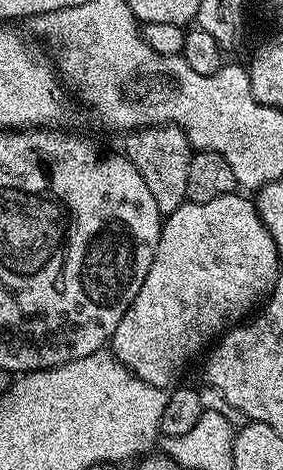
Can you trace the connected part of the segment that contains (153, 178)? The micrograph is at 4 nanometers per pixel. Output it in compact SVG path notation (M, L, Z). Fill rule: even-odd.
M171 125L139 127L137 131L127 132L123 139L123 154L136 166L138 173L142 173L142 181L146 181L150 194L154 196L154 205L158 205L161 216L173 215L182 204L188 202L186 181L190 174L194 148L188 142L186 133L182 128Z

